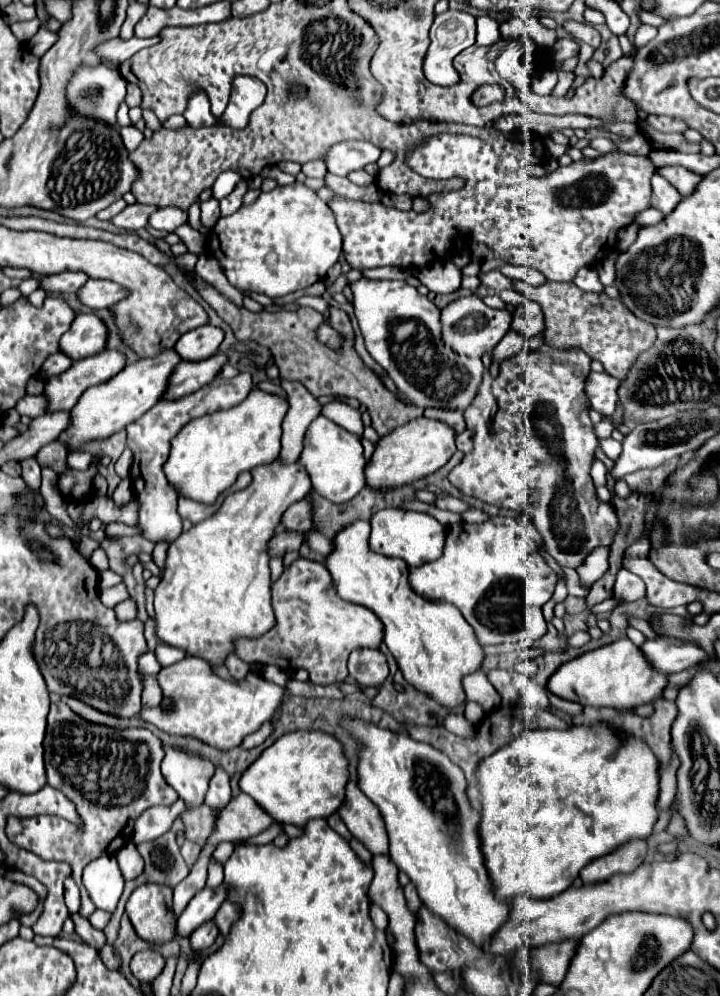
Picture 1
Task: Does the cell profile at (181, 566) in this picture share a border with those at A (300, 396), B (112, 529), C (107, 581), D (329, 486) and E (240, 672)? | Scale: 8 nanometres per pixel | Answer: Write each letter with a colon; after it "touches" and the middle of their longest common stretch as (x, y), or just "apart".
A: touches (286, 462)
B: apart
C: apart
D: touches (307, 473)
E: touches (227, 658)

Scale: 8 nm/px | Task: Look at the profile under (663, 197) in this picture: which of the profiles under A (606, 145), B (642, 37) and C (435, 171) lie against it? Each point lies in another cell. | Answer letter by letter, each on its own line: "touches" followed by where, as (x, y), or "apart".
A: apart
B: apart
C: touches (650, 188)

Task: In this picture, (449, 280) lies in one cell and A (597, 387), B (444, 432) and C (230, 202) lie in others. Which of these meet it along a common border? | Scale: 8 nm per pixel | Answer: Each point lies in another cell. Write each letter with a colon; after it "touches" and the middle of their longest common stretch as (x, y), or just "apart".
A: apart
B: apart
C: apart

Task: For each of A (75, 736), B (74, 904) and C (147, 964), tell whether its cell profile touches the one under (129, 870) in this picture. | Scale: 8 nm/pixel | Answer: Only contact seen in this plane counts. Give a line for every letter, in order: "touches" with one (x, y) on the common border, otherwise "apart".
A: touches (120, 846)
B: apart
C: apart

